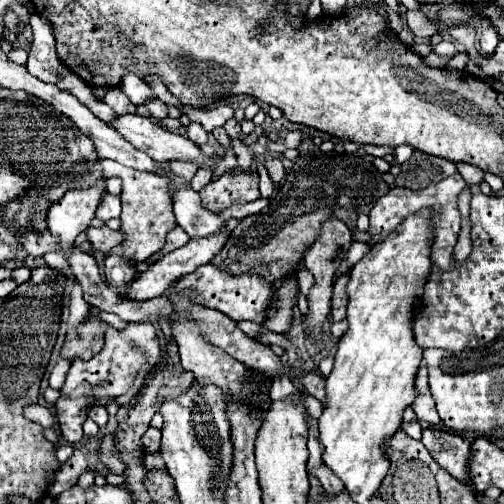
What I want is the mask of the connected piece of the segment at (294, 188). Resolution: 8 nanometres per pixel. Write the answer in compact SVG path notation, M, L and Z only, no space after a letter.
M309 136L303 138L299 152L301 156L281 180L271 204L259 214L241 220L221 252L213 256L211 264L231 276L257 272L265 282L273 284L297 266L305 250L317 240L323 222L339 218L353 230L357 226L357 216L369 214L375 202L389 192L383 176L373 168L371 156L323 154Z

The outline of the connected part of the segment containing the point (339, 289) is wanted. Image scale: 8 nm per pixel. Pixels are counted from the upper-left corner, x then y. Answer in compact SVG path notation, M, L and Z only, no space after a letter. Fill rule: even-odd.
M341 274L335 278L335 284L333 284L333 300L331 300L331 320L337 322L337 320L343 320L345 318L345 312L347 312L347 292L345 292L345 286L349 282L349 274Z

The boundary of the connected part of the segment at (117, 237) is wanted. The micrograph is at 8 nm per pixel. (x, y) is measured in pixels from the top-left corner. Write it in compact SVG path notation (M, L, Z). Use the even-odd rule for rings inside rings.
M101 226L101 228L89 228L87 238L89 238L89 242L93 244L95 250L107 254L111 248L115 248L123 242L125 234L121 230L111 230L107 226Z

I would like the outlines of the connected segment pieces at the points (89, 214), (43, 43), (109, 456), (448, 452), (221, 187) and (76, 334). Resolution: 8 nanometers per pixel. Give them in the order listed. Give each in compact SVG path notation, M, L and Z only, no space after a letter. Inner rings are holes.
M101 182L95 188L87 188L87 190L69 190L63 194L63 198L59 202L55 202L49 210L47 210L47 226L51 232L55 232L59 236L59 244L63 250L67 250L71 246L71 242L75 242L77 234L89 228L89 222L95 218L95 210L99 204L99 196L105 192L105 182Z
M33 14L29 24L33 28L33 44L29 50L27 70L43 82L55 82L59 76L69 74L67 68L59 64L51 24L47 24L39 14Z
M105 434L101 438L99 444L99 460L113 472L113 474L121 474L123 472L123 462L119 462L119 456L115 456L115 448L113 448L113 438L111 434Z
M425 428L421 442L429 450L429 454L451 476L455 476L463 484L471 484L469 482L469 468L467 468L469 448L471 448L471 440L469 438L465 438L461 434L453 434L453 432Z
M237 166L217 182L209 182L199 194L203 208L211 212L221 212L233 204L253 202L259 198L259 174Z
M89 312L89 316L79 326L69 328L61 356L69 362L73 362L75 358L91 360L91 356L95 356L103 348L103 338L105 322L101 320L101 316Z

